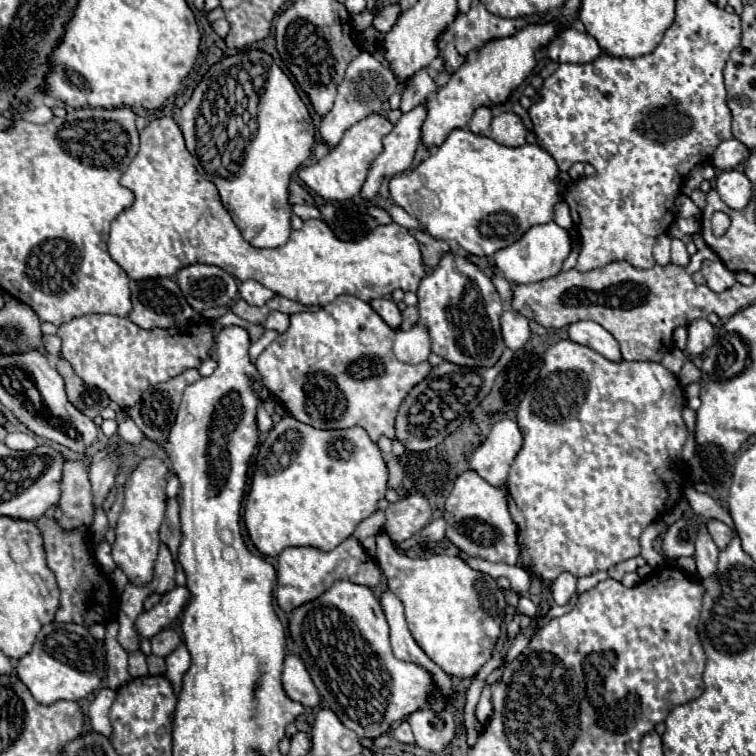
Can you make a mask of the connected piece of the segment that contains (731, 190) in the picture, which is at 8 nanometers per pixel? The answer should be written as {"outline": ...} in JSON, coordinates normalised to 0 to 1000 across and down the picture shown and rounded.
{"outline":[[[960,224],[947,234],[947,253],[963,274],[981,276],[989,271],[989,263],[995,258],[995,245],[984,231],[984,226]]]}

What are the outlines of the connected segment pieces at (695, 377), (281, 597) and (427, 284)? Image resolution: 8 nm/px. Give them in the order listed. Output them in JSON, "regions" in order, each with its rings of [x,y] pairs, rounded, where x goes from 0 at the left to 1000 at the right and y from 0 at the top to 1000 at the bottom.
{"regions":[[[[907,478],[902,491],[897,493],[897,504],[899,504],[902,512],[907,512],[907,509],[913,509],[918,504],[926,504],[926,488],[915,478]]],[[[460,710],[442,729],[434,731],[415,724],[381,724],[368,734],[365,795],[376,811],[386,811],[389,803],[421,792],[444,769],[463,769],[471,774],[481,774],[487,779],[500,776],[505,769],[505,758],[497,742],[481,729],[481,724],[468,710]]],[[[587,335],[577,356],[556,372],[550,390],[556,409],[553,427],[566,433],[571,467],[616,485],[651,485],[661,475],[667,464],[661,443],[664,396],[648,366],[614,335]]]]}

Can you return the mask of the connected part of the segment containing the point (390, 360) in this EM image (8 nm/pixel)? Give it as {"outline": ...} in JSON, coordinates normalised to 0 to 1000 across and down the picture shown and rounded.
{"outline":[[[450,390],[418,414],[392,414],[384,417],[381,438],[370,440],[339,478],[339,488],[347,499],[347,509],[376,536],[381,549],[397,560],[413,562],[418,567],[460,567],[479,565],[492,583],[503,578],[521,581],[521,552],[532,528],[553,509],[566,493],[569,480],[556,483],[529,480],[519,464],[524,438],[516,435],[503,417],[479,396],[466,390]]]}

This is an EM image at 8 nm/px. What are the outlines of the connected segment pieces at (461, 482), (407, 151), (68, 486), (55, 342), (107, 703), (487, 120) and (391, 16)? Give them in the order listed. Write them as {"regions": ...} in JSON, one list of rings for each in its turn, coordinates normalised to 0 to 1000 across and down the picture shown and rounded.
{"regions":[[[[616,623],[603,634],[601,647],[590,660],[587,687],[593,692],[590,713],[598,716],[611,729],[616,729],[619,734],[643,742],[683,747],[685,742],[683,694],[672,679],[669,655],[664,647],[651,644],[640,634],[635,634],[627,623]]],[[[561,139],[534,149],[526,165],[508,181],[508,200],[489,216],[484,239],[476,250],[476,261],[489,266],[500,258],[503,245],[511,234],[521,234],[537,226],[548,210],[548,202],[556,192],[556,168],[563,157]]],[[[87,607],[79,647],[82,657],[77,668],[85,681],[77,692],[82,697],[119,694],[124,684],[124,652],[119,642],[116,615],[106,607]]],[[[58,443],[58,459],[66,467],[66,472],[79,472],[82,451],[79,451],[77,443]]],[[[132,911],[119,933],[119,954],[122,964],[138,975],[148,972],[148,959],[143,951],[143,940],[153,925],[153,917],[148,911]]],[[[635,142],[627,147],[622,163],[619,163],[619,171],[630,179],[640,179],[640,181],[648,181],[648,163],[651,163],[651,147],[648,142]]],[[[516,4],[516,7],[511,7],[508,15],[495,25],[492,36],[495,36],[497,41],[503,41],[503,44],[513,44],[516,36],[524,30],[526,20],[529,20],[529,7],[526,7],[526,4]]]]}

